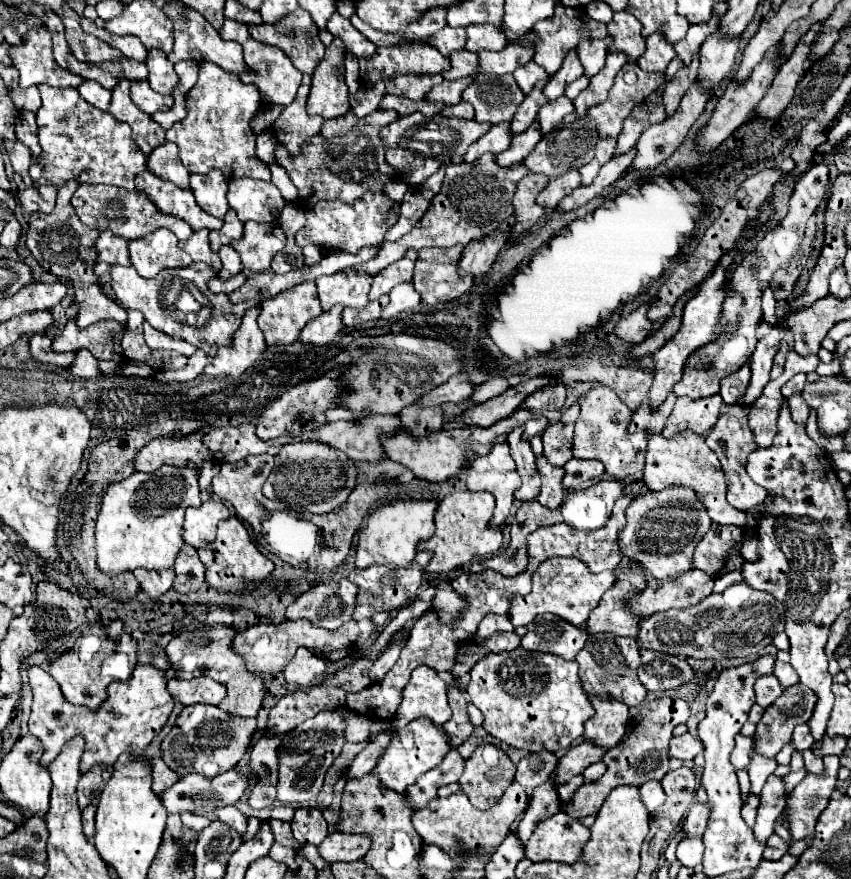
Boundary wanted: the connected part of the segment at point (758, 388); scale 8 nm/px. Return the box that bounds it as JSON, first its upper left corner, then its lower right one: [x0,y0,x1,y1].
[740,323,788,403]

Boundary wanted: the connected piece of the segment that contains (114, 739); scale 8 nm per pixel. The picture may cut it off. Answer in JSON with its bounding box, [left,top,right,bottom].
[28,665,174,771]

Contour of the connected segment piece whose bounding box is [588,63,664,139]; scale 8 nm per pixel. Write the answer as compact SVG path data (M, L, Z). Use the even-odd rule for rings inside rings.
M626 63L616 79L614 85L608 93L608 99L596 107L588 109L588 115L596 121L596 131L602 139L612 137L616 139L618 133L622 131L622 121L626 119L626 115L640 105L660 83L664 81L664 73L646 73L642 71L636 63ZM628 71L636 73L636 83L628 85L624 81L624 75Z

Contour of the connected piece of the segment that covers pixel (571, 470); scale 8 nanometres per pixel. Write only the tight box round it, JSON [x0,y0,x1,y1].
[562,459,604,491]

